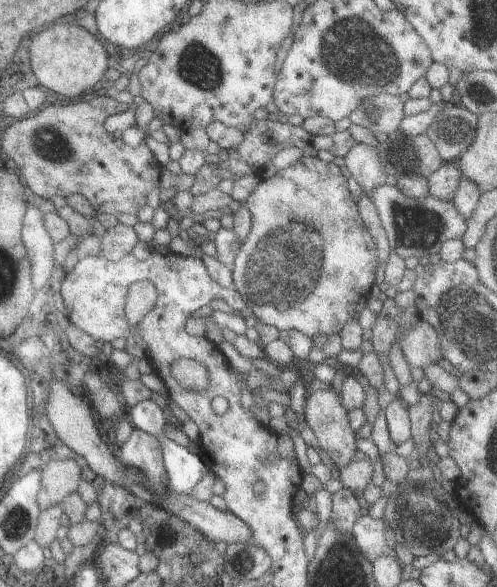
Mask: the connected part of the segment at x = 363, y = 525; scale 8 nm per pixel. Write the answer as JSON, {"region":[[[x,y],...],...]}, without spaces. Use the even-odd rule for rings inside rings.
{"region":[[[368,514],[361,515],[351,527],[351,535],[359,552],[367,559],[375,559],[377,555],[392,555],[391,549],[385,544],[384,519],[373,519]]]}

